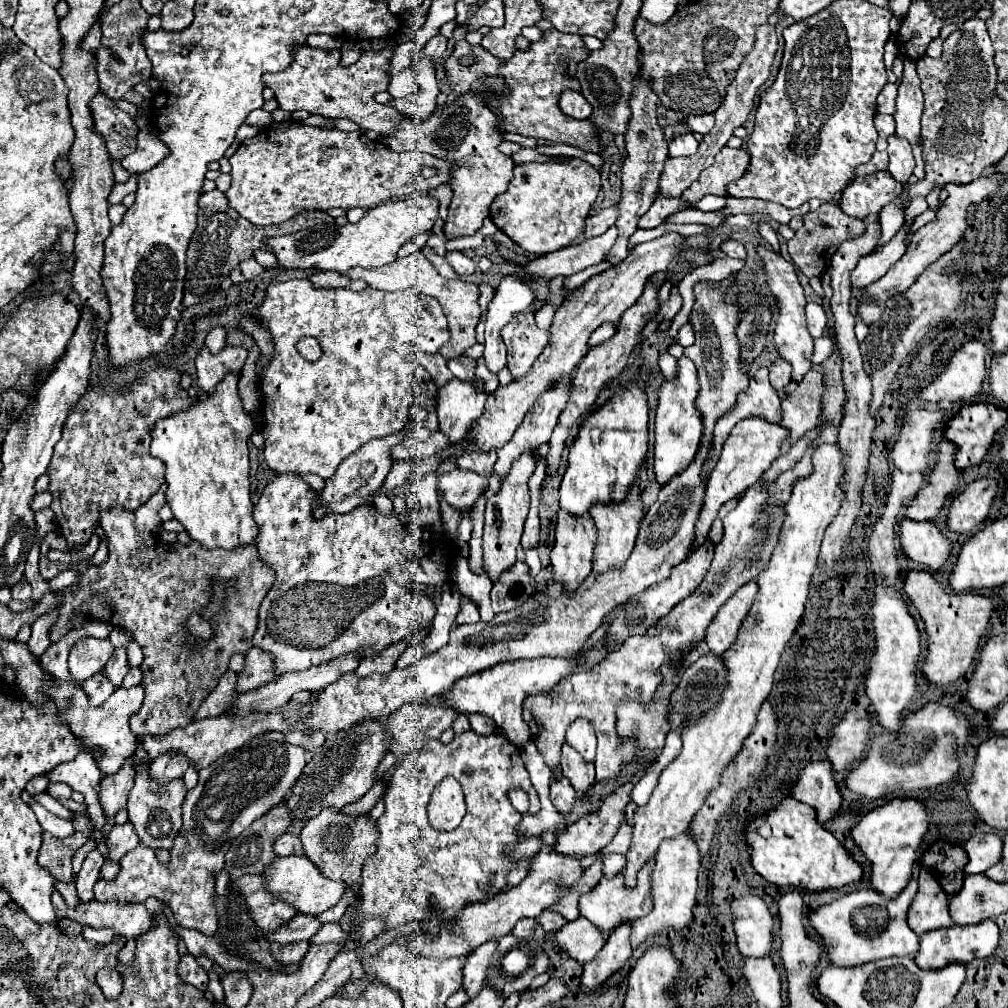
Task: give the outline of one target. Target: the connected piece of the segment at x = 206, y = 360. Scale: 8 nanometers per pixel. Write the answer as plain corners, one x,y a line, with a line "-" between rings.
225,344
225,348
219,350
217,354
211,354
209,348
203,346
195,358
199,388
203,392
213,392
217,382
229,372
239,372
245,360
247,360
247,350
241,346

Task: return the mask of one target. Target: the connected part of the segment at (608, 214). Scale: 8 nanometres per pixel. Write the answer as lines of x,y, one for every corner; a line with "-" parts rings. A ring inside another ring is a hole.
615,206
613,208
607,208
607,210
601,210
601,212
597,212
597,214
593,214
593,216
589,216
585,220
583,236
585,238
601,236
601,234
605,234
613,226
615,220
617,220
617,208

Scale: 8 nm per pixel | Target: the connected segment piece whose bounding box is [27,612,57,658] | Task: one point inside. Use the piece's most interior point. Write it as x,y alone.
39,640

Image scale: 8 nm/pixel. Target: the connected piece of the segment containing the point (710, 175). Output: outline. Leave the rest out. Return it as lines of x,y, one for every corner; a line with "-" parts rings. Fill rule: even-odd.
721,148
713,166
705,168
699,180
681,194
685,208
695,208
695,202
699,202
707,194
727,196
727,186
743,176
745,166
749,166
749,156
743,148

